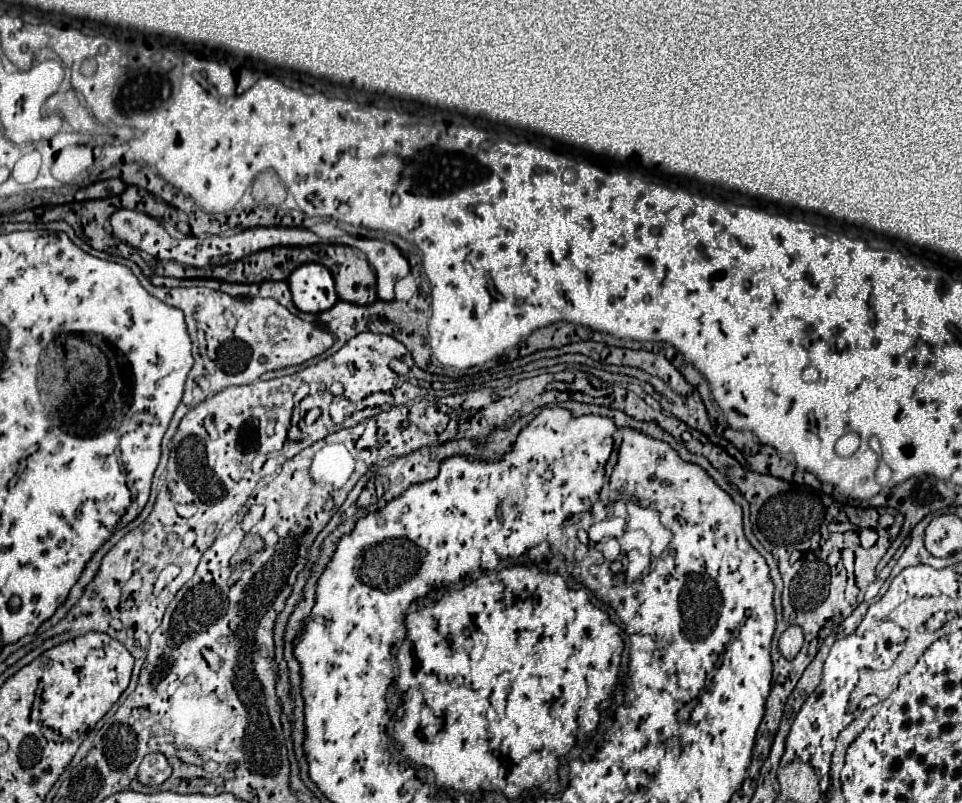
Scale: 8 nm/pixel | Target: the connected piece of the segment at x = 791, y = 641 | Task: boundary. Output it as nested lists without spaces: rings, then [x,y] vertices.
[[[793,624],[793,626],[789,626],[789,628],[783,632],[783,636],[779,638],[779,652],[781,652],[787,660],[793,660],[793,658],[799,654],[801,646],[803,646],[803,630],[801,630],[801,626]]]

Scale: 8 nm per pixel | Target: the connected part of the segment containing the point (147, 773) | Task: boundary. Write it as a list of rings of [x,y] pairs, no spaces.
[[[159,752],[147,754],[143,758],[143,762],[139,764],[139,770],[137,770],[139,782],[147,784],[147,786],[159,786],[169,776],[171,776],[171,766],[169,766],[167,758],[163,754],[159,754]]]

